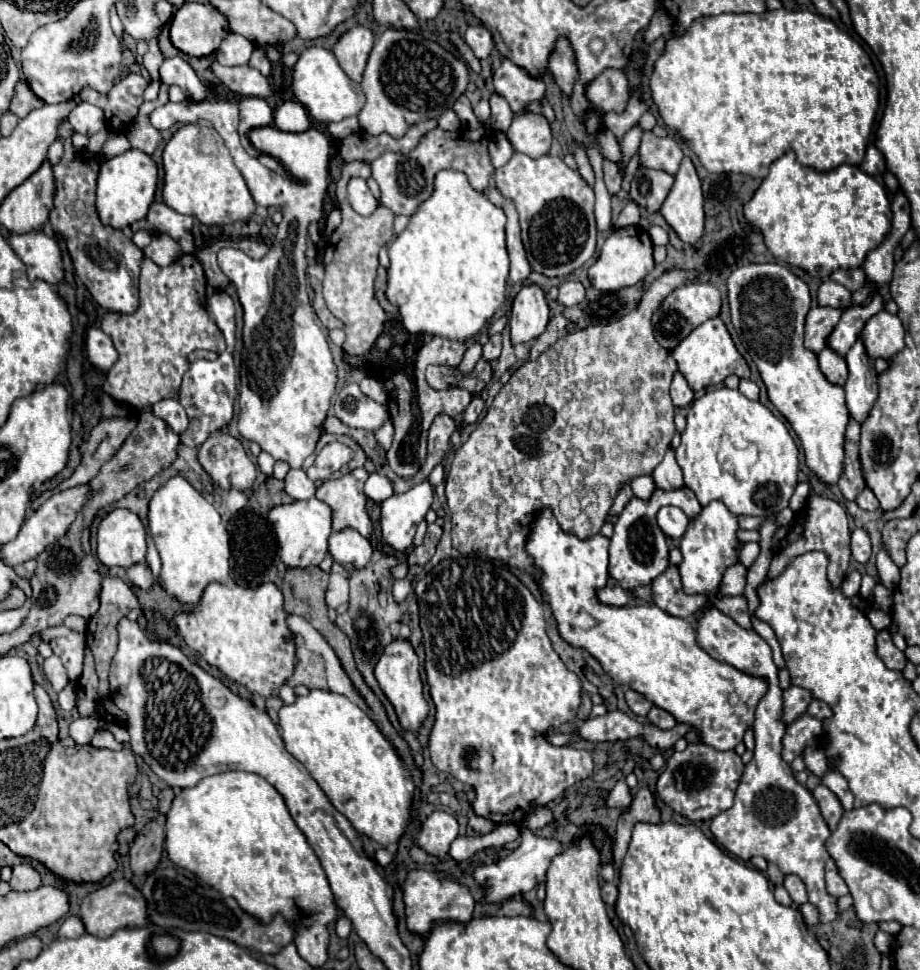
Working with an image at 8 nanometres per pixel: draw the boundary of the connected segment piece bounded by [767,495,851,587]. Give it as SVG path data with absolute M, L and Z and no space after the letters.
M813 495L809 497L807 501L807 511L805 511L805 529L803 529L803 537L791 545L787 545L785 549L781 549L773 561L771 561L771 567L769 567L769 577L775 577L779 575L785 565L797 557L797 555L803 555L807 551L825 551L831 559L829 563L829 581L839 587L843 583L843 577L847 573L847 565L849 565L849 559L851 559L851 553L849 553L849 537L851 537L851 531L849 531L849 523L847 523L847 511L845 507L841 507L837 501L833 499L825 499L825 497L819 497L819 495Z

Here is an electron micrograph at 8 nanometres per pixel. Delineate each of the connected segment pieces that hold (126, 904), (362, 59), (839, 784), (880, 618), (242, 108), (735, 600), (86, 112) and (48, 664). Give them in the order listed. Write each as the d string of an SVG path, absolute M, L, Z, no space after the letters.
M127 879L111 881L109 885L99 887L97 891L89 893L81 903L81 921L87 933L95 937L109 937L121 927L143 927L147 923L145 913L145 899L137 887L131 885Z
M355 25L339 37L339 41L333 47L333 55L337 57L341 69L353 81L361 81L371 47L373 47L371 29L365 25Z
M829 761L829 771L823 775L823 785L829 787L829 789L837 795L837 799L841 801L841 805L843 805L845 811L853 809L853 795L851 795L851 791L849 791L849 785L847 785L847 781L833 769L831 761Z
M871 609L871 611L867 613L867 617L869 617L871 625L873 625L877 631L881 631L881 629L889 629L889 625L891 625L891 615L883 613L881 609Z
M245 97L238 101L241 144L251 157L259 157L259 151L251 145L247 133L255 127L265 127L273 123L273 109L259 97Z
M715 597L711 601L717 609L721 609L725 615L729 615L735 623L739 623L743 629L753 629L751 617L747 613L747 601L745 597Z
M77 103L77 107L69 113L69 123L73 125L73 129L77 133L83 133L83 135L93 135L97 133L99 129L105 127L105 117L101 113L101 109L97 109L97 105L91 105L91 103Z
M51 655L49 659L45 659L43 671L45 671L49 683L53 685L53 689L55 689L57 693L69 683L69 675L65 673L65 667L61 665L61 659L59 659L57 655Z

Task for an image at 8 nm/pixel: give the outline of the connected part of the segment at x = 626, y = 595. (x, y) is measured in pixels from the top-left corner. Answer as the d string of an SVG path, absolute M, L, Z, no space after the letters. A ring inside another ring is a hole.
M609 577L605 589L601 589L601 591L597 593L597 597L599 597L599 601L603 601L603 603L607 603L607 605L617 605L617 607L619 607L619 605L631 603L631 601L635 599L635 593L629 591L629 589L623 589L623 587L619 585L619 581L613 581L613 577Z

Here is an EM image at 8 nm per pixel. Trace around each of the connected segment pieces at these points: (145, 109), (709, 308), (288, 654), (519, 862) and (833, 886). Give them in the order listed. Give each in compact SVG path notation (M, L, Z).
M161 85L161 91L159 91L159 97L157 101L151 101L151 103L143 103L141 109L139 109L139 115L135 117L135 121L131 123L129 127L129 133L127 133L127 139L131 143L133 149L139 149L143 153L153 153L161 141L161 135L155 127L151 127L149 123L149 113L155 109L155 107L161 107L167 103L167 91L169 91L169 85Z
M685 283L683 287L677 287L671 295L663 299L663 303L657 307L653 313L653 329L655 329L655 339L665 347L665 349L675 349L681 339L685 339L695 327L699 327L703 321L717 317L721 309L721 293L717 287L709 283Z
M211 583L197 611L175 615L175 623L185 643L209 665L265 699L279 697L279 687L287 683L297 665L295 635L287 627L283 593L273 583L257 589L243 589L235 583Z
M523 829L523 841L515 851L511 851L503 859L497 859L495 863L481 865L481 867L473 869L473 879L479 885L483 885L483 889L485 889L483 903L501 903L501 901L505 901L509 897L523 895L523 893L531 891L535 885L543 883L545 881L545 871L547 871L551 859L557 853L561 853L561 843L557 839L537 837L529 829Z
M833 859L827 861L825 865L825 881L827 881L827 891L833 895L833 897L841 897L841 895L847 895L849 893L849 887L845 885L845 881L841 879L839 871L837 871L837 865Z

